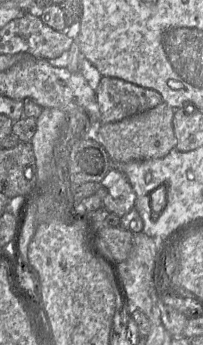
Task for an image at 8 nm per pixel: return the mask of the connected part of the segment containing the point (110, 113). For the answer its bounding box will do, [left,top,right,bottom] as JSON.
[96,77,163,123]

